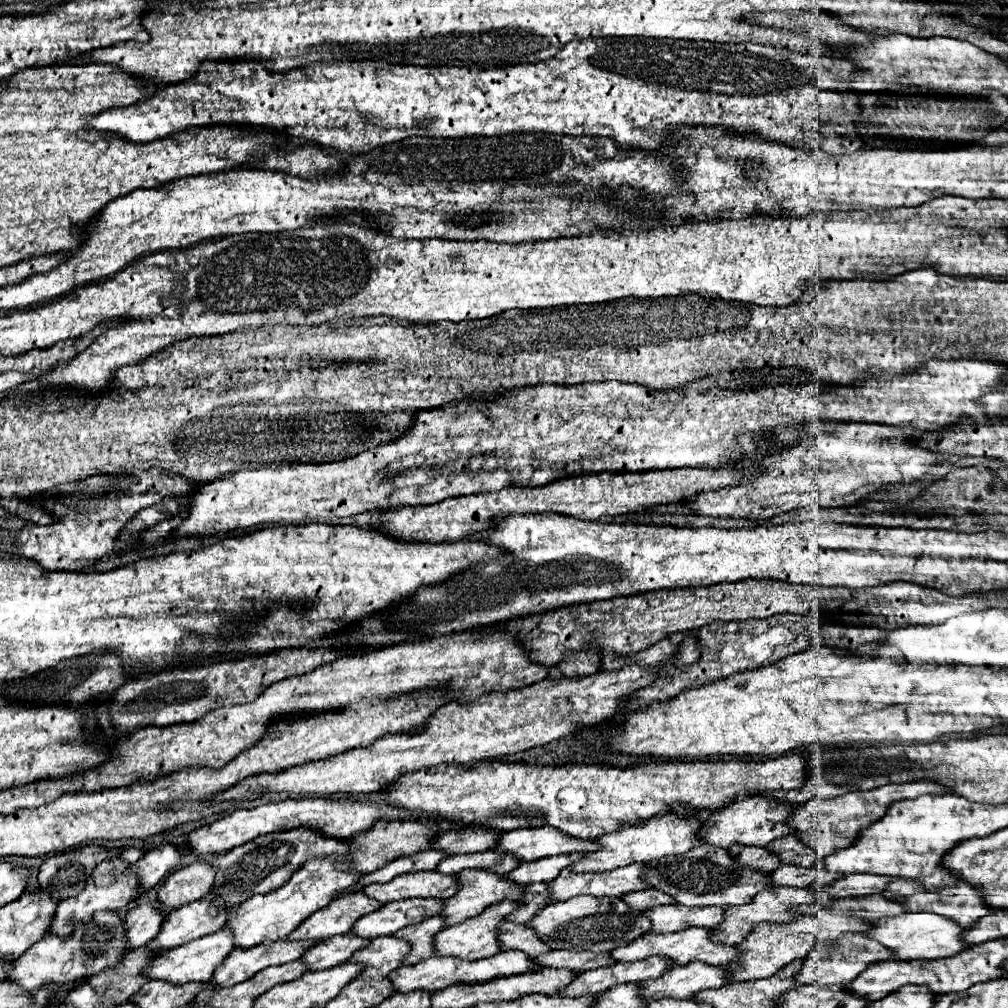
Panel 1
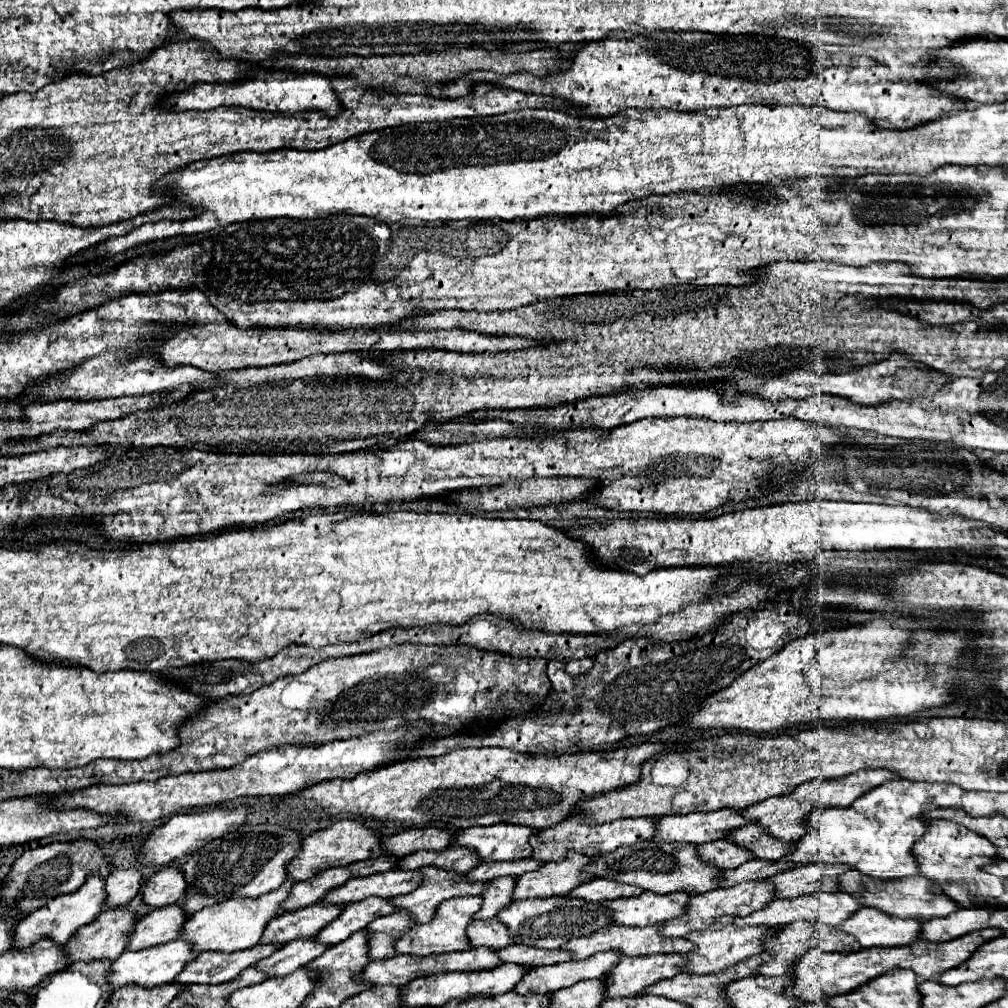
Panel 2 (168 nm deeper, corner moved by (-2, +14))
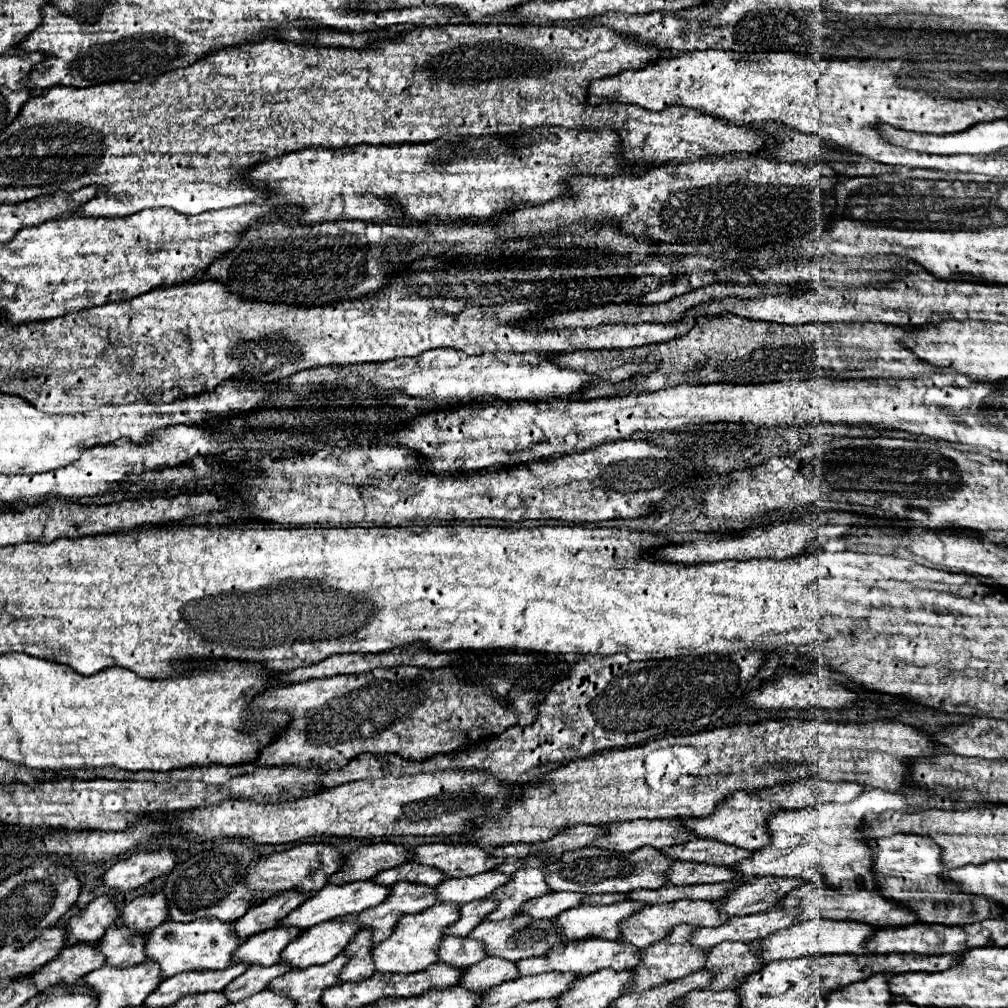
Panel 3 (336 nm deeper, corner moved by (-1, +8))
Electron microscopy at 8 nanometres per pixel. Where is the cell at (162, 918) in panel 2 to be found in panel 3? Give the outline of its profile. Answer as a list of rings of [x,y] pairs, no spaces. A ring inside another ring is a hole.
[[[109,928],[97,948],[109,966],[129,968],[145,960],[145,936],[131,936],[127,928]]]

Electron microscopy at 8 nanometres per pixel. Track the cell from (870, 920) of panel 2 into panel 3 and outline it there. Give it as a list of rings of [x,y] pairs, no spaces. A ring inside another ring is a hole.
[[[805,920],[799,924],[793,924],[791,928],[779,930],[767,938],[763,938],[759,944],[759,956],[765,962],[773,960],[796,959],[812,955],[840,955],[840,954],[865,954],[863,944],[869,940],[871,932],[875,928],[869,928],[867,924],[855,924],[855,922],[837,922],[837,920]]]

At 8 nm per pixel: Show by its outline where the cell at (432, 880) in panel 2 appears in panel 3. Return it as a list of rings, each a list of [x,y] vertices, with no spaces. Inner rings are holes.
[[[399,882],[391,886],[391,896],[383,900],[379,906],[367,908],[365,912],[357,916],[347,916],[339,920],[353,920],[359,922],[365,928],[371,928],[373,932],[373,946],[379,946],[383,940],[387,940],[397,924],[397,920],[403,914],[415,914],[423,912],[425,908],[433,906],[437,902],[435,888],[423,886],[423,884],[411,884],[411,882]]]

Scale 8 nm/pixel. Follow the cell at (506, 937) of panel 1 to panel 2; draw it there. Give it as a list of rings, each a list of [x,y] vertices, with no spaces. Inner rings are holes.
[[[498,918],[474,920],[468,926],[468,938],[470,938],[470,944],[474,948],[486,946],[486,948],[502,950],[504,946],[512,946],[514,944],[512,936],[508,934],[508,928]]]

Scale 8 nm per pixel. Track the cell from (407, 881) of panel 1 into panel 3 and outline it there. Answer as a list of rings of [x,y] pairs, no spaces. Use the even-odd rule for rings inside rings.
[[[371,880],[367,882],[351,882],[351,884],[343,884],[343,886],[333,886],[327,884],[323,886],[315,896],[307,898],[297,910],[293,910],[289,916],[285,916],[279,926],[295,926],[299,930],[309,930],[315,924],[339,918],[339,916],[347,916],[347,914],[359,914],[375,904],[381,904],[385,898],[389,896],[389,888],[383,888],[379,884],[373,884]]]

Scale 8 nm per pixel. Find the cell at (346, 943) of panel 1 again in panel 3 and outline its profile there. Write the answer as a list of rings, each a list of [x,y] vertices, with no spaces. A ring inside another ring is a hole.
[[[273,964],[273,966],[249,966],[247,972],[243,972],[239,978],[235,978],[227,988],[227,1000],[229,1004],[235,1004],[255,992],[261,992],[273,978],[283,976],[289,970],[285,964]]]

